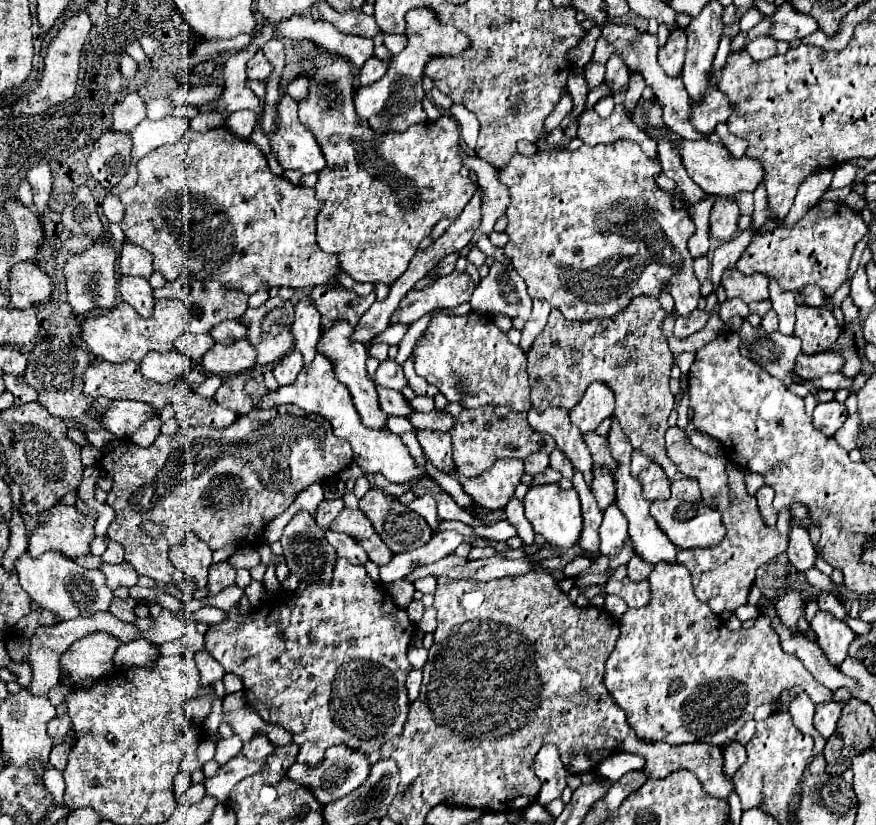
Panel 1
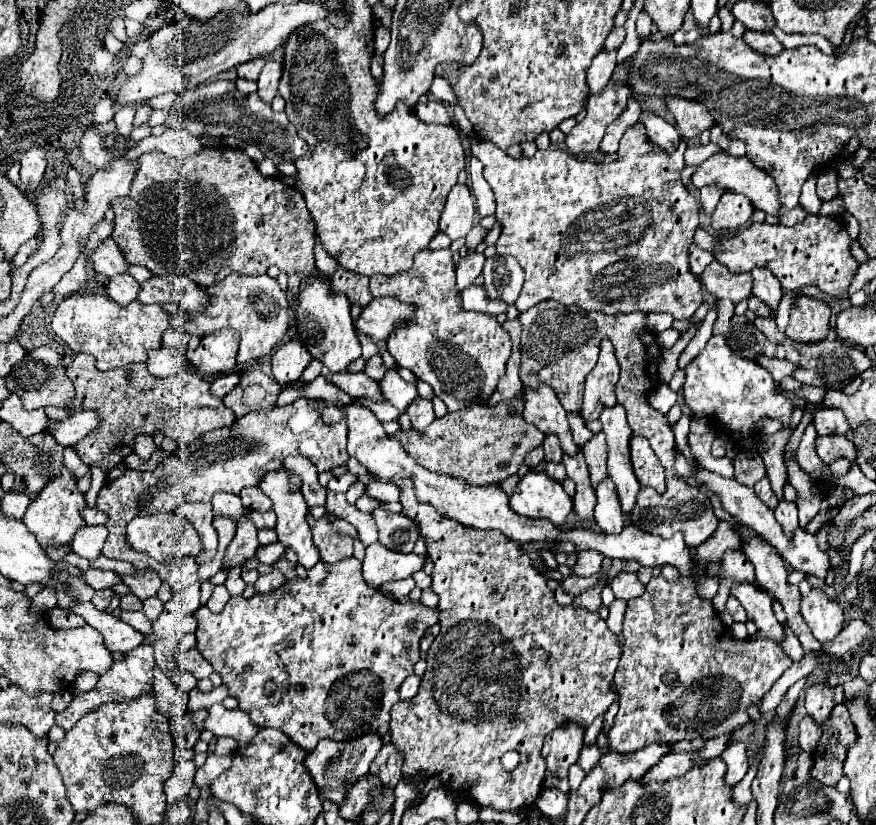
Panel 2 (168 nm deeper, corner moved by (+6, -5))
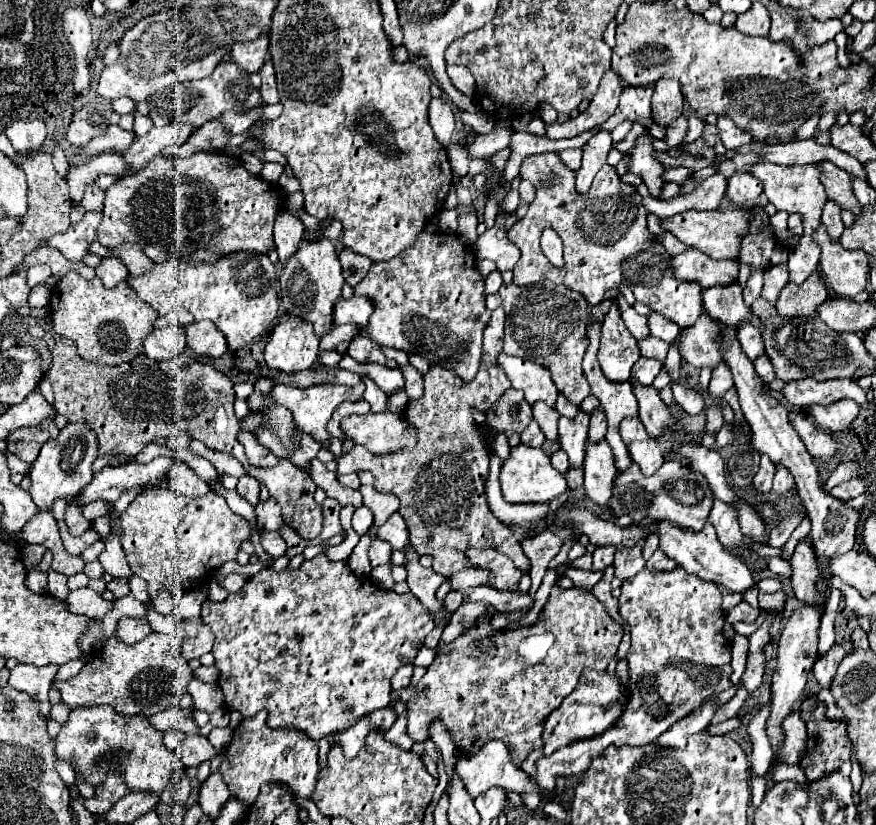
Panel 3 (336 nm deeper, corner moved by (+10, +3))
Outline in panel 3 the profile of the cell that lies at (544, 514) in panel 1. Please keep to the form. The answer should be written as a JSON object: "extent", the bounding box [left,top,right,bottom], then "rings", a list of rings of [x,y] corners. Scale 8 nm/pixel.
{"extent":[500,445,568,503],"rings":[[[518,445],[510,451],[510,457],[502,465],[500,473],[502,495],[508,503],[550,503],[568,491],[566,479],[550,465],[550,457],[542,449]]]}

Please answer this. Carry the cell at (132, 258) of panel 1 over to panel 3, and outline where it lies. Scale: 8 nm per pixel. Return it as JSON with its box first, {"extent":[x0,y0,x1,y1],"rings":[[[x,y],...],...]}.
{"extent":[46,211,102,261],"rings":[[[88,211],[78,225],[72,225],[64,235],[54,235],[46,245],[60,249],[70,261],[84,261],[90,255],[90,245],[98,241],[96,229],[102,221],[102,213]]]}

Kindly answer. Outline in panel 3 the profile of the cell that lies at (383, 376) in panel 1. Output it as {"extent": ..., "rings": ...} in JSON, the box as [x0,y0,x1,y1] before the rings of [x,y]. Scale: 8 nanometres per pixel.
{"extent":[348,335,374,363],"rings":[[[358,335],[358,337],[352,339],[350,349],[348,349],[348,355],[354,357],[358,363],[364,363],[364,361],[368,359],[372,347],[374,347],[374,343],[372,343],[370,337],[366,337],[366,335]]]}

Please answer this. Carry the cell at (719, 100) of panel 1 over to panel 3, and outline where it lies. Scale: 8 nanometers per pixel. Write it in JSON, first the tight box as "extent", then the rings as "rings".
{"extent":[652,79,684,123],"rings":[[[660,79],[654,85],[652,117],[656,123],[670,123],[680,117],[684,97],[680,93],[680,83],[676,79]]]}

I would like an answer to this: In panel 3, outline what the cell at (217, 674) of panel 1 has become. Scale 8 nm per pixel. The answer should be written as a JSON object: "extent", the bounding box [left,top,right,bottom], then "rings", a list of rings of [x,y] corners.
{"extent":[182,619,214,661],"rings":[[[188,619],[184,621],[184,641],[182,641],[182,649],[184,649],[184,659],[192,661],[192,659],[200,659],[202,655],[206,655],[212,645],[214,645],[214,635],[210,631],[210,627],[206,627],[200,619]]]}

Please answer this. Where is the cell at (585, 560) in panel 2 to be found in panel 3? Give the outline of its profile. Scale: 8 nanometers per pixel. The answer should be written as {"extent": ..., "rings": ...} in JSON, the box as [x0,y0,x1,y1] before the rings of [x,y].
{"extent":[592,547,616,571],"rings":[[[596,547],[596,551],[592,553],[592,571],[602,571],[604,567],[608,567],[614,559],[616,547]]]}

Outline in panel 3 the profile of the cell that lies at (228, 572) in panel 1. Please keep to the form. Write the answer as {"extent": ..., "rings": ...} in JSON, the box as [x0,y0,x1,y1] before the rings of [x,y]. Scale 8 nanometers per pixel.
{"extent":[236,475,260,507],"rings":[[[250,475],[240,477],[240,479],[238,479],[238,485],[236,485],[236,491],[238,491],[238,495],[242,495],[252,507],[256,507],[256,503],[258,503],[258,493],[260,493],[260,485],[258,485],[258,481],[256,481],[254,477],[250,477]]]}

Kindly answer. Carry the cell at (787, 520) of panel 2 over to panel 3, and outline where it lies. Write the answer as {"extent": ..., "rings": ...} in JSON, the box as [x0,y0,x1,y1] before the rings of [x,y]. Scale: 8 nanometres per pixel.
{"extent":[772,465,794,495],"rings":[[[778,465],[778,467],[776,467],[776,475],[774,475],[774,487],[772,487],[772,491],[778,493],[778,495],[786,495],[786,493],[790,493],[792,489],[794,489],[794,479],[792,479],[792,475],[790,475],[782,465]]]}

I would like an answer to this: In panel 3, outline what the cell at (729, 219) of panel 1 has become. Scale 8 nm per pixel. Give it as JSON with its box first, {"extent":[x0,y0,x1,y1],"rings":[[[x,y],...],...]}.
{"extent":[726,173,762,207],"rings":[[[734,173],[728,179],[726,199],[738,207],[752,207],[762,193],[762,183],[750,173]]]}

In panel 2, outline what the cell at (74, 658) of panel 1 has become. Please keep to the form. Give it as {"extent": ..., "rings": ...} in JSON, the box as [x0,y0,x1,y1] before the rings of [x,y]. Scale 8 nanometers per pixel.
{"extent":[106,613,144,653],"rings":[[[106,613],[106,649],[112,653],[128,653],[144,641],[144,635],[120,621],[112,613]]]}

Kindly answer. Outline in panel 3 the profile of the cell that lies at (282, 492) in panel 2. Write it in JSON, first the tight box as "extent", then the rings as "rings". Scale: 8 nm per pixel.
{"extent":[238,431,280,469],"rings":[[[242,431],[238,433],[238,441],[244,445],[244,451],[246,451],[246,457],[248,457],[248,463],[252,467],[266,467],[266,469],[272,469],[280,463],[278,457],[272,455],[270,449],[266,449],[264,445],[258,443],[258,439],[248,433],[248,431]]]}

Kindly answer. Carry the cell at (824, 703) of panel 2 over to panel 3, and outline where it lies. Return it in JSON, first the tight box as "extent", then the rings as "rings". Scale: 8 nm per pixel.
{"extent":[812,645,846,689],"rings":[[[834,645],[826,657],[822,657],[822,659],[818,659],[818,661],[814,663],[812,673],[814,673],[814,677],[816,677],[816,683],[818,683],[822,689],[830,689],[830,683],[832,683],[832,679],[834,679],[834,671],[838,669],[838,663],[840,663],[840,659],[842,659],[844,655],[846,655],[846,651],[844,651],[840,645]]]}

